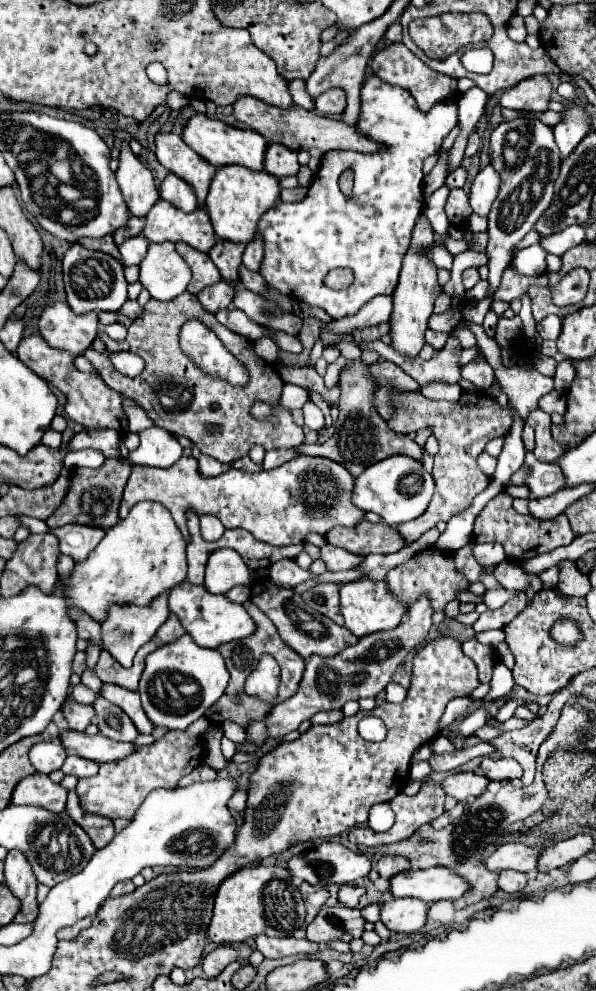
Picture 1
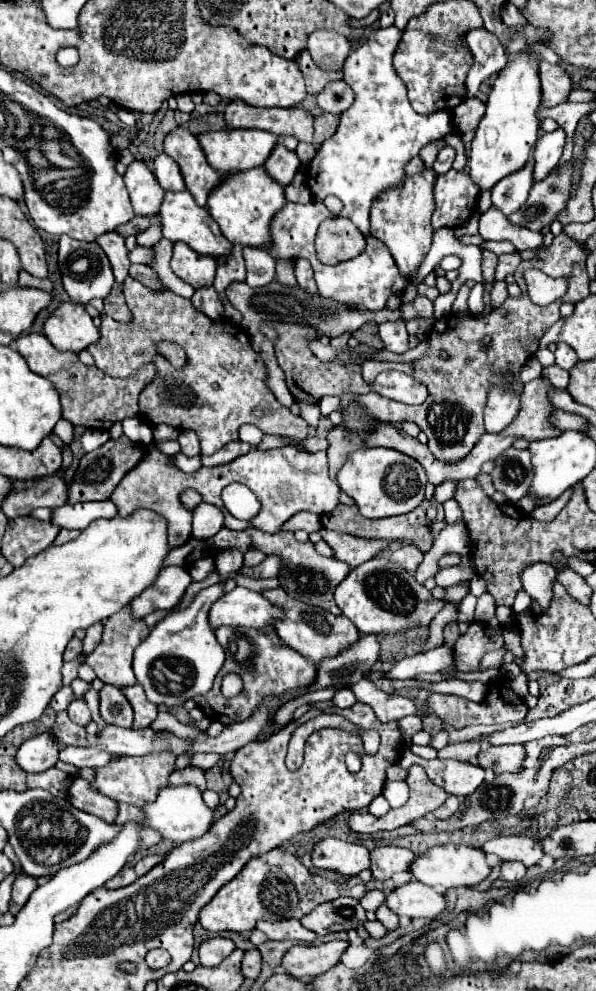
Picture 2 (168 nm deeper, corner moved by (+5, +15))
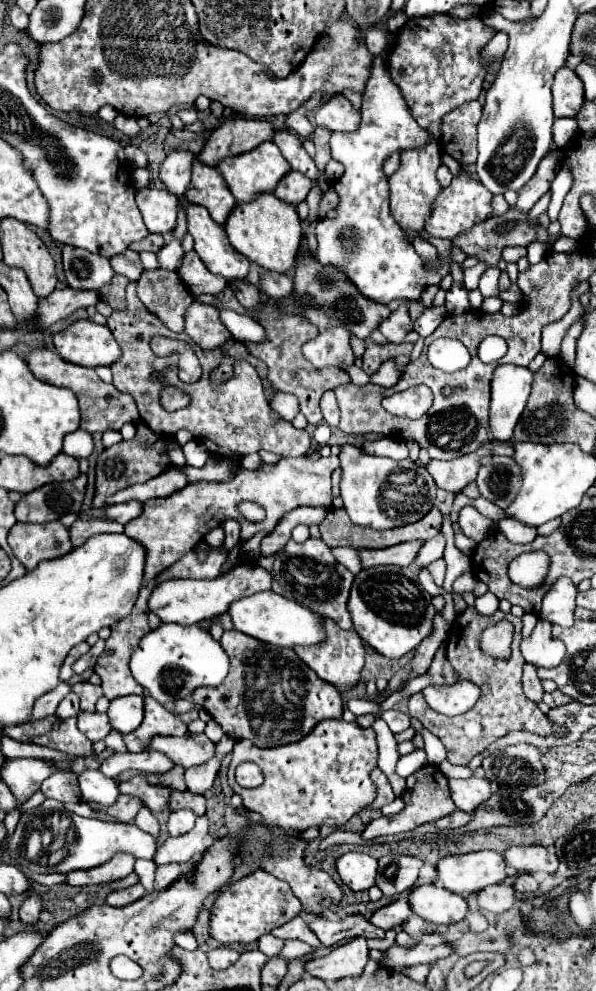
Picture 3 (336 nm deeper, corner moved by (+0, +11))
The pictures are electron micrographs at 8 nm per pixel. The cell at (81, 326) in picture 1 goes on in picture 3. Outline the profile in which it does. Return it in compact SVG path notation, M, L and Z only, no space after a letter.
M81 319L65 331L53 335L59 355L81 367L109 367L121 357L121 347L113 339L107 325L97 325L91 319Z

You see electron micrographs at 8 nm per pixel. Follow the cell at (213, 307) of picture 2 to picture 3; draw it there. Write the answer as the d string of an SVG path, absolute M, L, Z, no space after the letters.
M197 301L185 311L185 333L203 351L217 349L231 339L231 333L219 321L219 311L213 305L203 305Z

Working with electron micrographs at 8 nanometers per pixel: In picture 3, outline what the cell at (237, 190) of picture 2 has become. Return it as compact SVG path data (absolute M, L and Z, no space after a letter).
M265 193L259 197L259 201L255 201L255 205L237 205L225 223L225 231L231 245L241 255L249 257L249 261L261 265L263 269L277 273L291 271L301 249L301 239L305 235L297 209L283 205L283 201L275 199L273 195L267 197Z

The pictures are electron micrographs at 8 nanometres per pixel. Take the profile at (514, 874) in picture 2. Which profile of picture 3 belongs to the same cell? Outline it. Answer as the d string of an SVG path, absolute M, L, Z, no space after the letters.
M519 875L515 881L515 891L519 893L535 893L539 889L539 883L533 875Z

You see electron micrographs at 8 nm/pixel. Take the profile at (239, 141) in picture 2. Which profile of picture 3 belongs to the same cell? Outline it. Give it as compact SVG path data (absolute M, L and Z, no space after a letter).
M265 141L263 145L259 145L259 149L253 149L251 153L243 153L239 157L231 157L231 159L223 161L223 165L219 165L219 173L227 181L233 197L239 203L249 203L261 193L273 193L277 183L289 171L291 171L291 165L287 163L287 159L281 155L279 147L273 141Z

